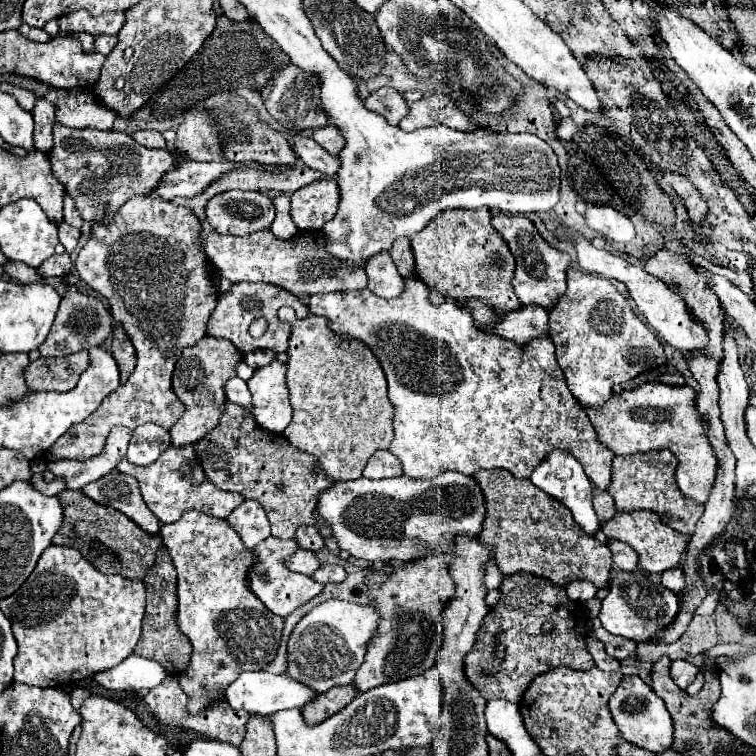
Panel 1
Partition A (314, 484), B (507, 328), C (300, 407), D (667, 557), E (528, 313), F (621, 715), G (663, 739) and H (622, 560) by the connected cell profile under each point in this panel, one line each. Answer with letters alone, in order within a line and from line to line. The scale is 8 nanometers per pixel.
A
B E
C
D
F G
H

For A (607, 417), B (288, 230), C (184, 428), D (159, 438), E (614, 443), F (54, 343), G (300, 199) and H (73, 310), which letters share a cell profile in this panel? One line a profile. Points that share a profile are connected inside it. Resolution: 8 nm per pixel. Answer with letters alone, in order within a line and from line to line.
A E
B
C
D
F H
G

